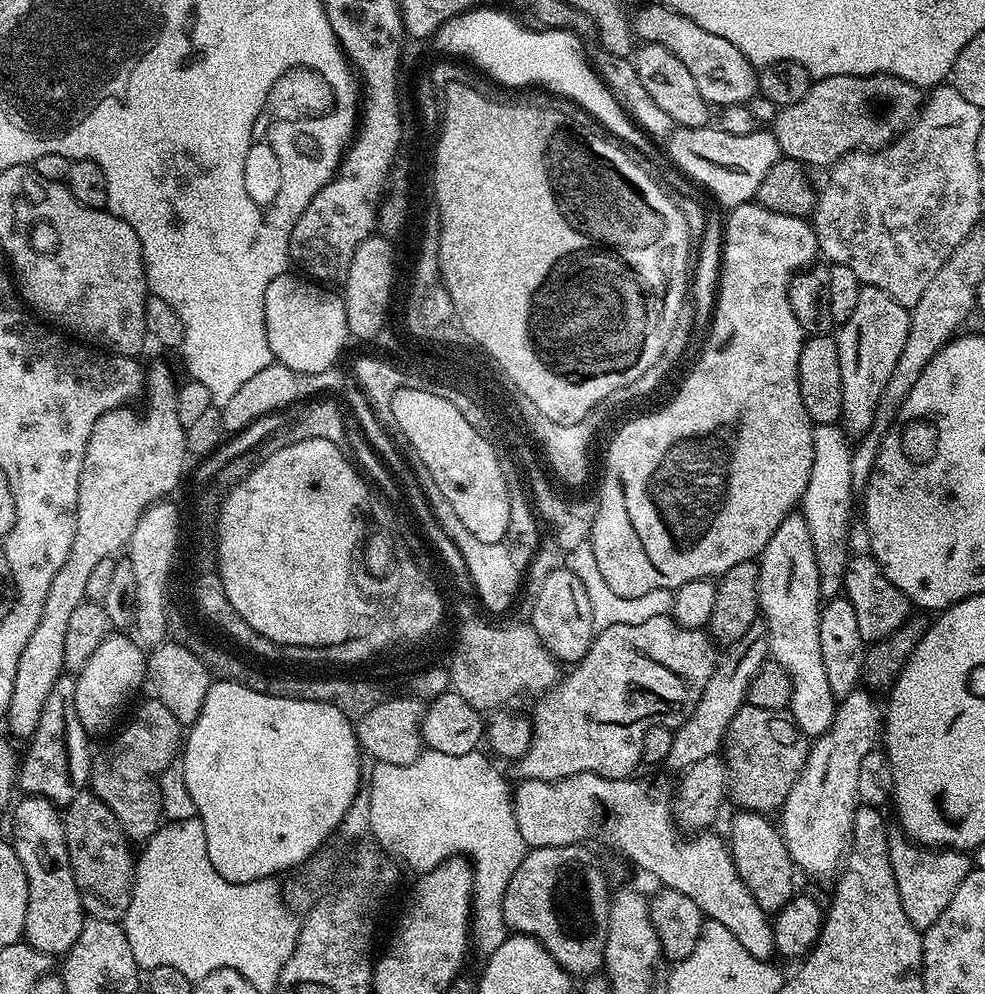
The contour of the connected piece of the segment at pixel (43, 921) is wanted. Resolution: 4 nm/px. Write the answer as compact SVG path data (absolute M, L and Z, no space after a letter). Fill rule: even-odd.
M25 795L23 799L20 805L15 805L10 816L10 843L22 862L22 870L26 870L28 883L23 939L30 946L34 946L34 950L42 950L47 956L60 958L70 950L70 946L74 946L74 942L78 942L78 934L82 934L86 919L80 891L74 882L70 866L64 817L61 809L46 798Z

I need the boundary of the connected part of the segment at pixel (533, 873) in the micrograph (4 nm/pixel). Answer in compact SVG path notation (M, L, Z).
M583 843L570 846L546 846L529 850L522 858L522 866L514 870L510 886L502 898L502 914L513 933L533 936L573 978L597 975L604 967L604 950L608 933L608 905L610 891L600 860Z

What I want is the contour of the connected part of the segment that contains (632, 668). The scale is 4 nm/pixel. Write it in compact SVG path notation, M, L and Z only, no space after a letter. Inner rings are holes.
M671 615L659 616L658 618L650 618L647 622L638 622L638 626L606 626L599 629L593 635L590 650L578 663L571 669L572 672L568 677L557 679L556 683L539 697L540 700L536 704L536 713L531 713L532 722L532 745L528 747L528 753L515 761L517 777L520 780L565 780L568 776L574 774L582 774L589 772L590 774L598 774L604 776L608 780L622 780L633 775L632 772L636 767L641 767L642 761L642 738L646 738L646 730L650 730L650 726L661 724L673 730L679 728L682 722L686 722L686 718L694 710L694 706L698 706L698 698L702 694L702 690L706 690L706 682L710 682L710 674L716 669L718 663L717 645L714 643L711 635L707 631L699 628L682 628Z

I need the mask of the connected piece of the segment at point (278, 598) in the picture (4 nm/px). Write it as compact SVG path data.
M322 438L309 440L294 440L291 444L281 444L269 457L264 458L241 484L227 489L225 498L218 508L218 519L215 521L215 549L214 556L220 559L218 573L222 586L226 590L226 598L230 598L230 606L238 610L258 634L272 639L278 644L297 644L298 647L313 648L317 642L332 644L340 641L340 636L346 635L346 573L348 572L348 548L352 548L352 540L356 540L356 507L362 506L364 488L360 480L352 476L352 468L344 457L344 448L334 446L334 442L326 442Z

